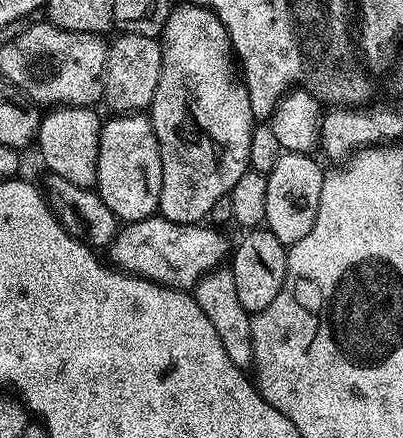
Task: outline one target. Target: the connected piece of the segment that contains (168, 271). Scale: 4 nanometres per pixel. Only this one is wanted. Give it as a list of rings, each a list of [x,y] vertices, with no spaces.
[[[154,215],[142,221],[122,224],[112,245],[108,246],[108,260],[122,273],[166,285],[169,289],[189,291],[209,270],[220,266],[224,257],[226,260],[225,237],[221,233],[224,232],[205,223],[180,225]]]

